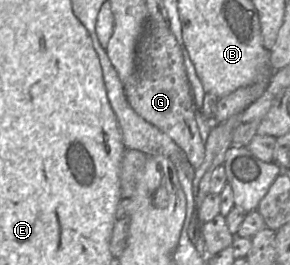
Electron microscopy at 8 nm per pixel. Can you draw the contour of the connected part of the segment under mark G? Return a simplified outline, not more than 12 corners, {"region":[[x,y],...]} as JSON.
{"region":[[148,20],[131,108],[197,169],[204,161],[183,53],[168,22]]}

